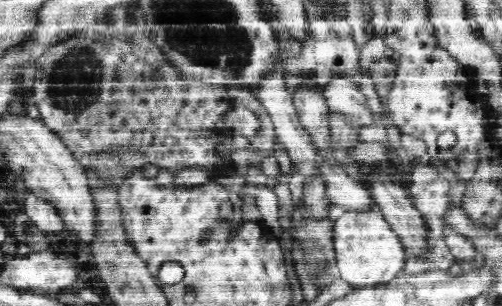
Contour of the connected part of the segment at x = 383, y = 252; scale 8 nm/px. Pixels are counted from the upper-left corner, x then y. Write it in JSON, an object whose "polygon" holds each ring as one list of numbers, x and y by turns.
{"polygon":[[345,211,333,225,336,266,340,277,354,287,386,284,406,267,406,250,401,236,379,213]]}

